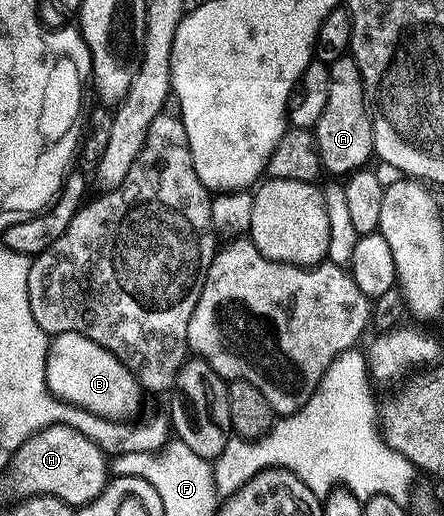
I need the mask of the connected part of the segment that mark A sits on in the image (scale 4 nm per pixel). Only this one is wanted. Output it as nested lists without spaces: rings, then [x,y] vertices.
[[[340,59],[334,60],[328,67],[330,72],[330,92],[326,96],[326,108],[322,108],[322,116],[318,120],[318,124],[314,127],[314,135],[316,141],[316,150],[320,156],[320,165],[325,171],[332,174],[341,174],[341,176],[347,176],[361,168],[369,165],[368,157],[373,157],[374,151],[372,149],[372,116],[368,112],[368,104],[364,100],[364,85],[362,84],[362,72],[358,72],[358,64],[352,66],[354,59],[350,62],[342,62]]]

